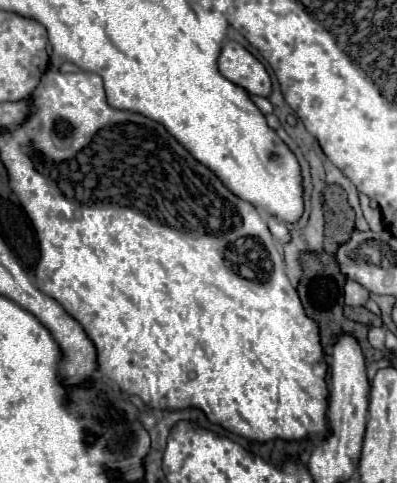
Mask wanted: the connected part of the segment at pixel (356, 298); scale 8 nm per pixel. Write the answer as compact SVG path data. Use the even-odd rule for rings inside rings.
M348 280L344 288L344 300L348 306L364 306L368 302L368 290L362 288L358 282Z

